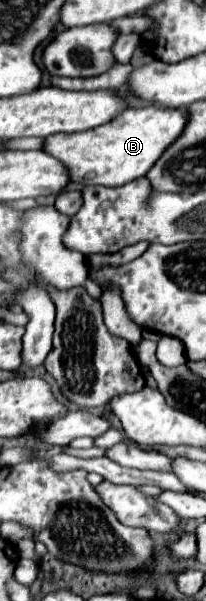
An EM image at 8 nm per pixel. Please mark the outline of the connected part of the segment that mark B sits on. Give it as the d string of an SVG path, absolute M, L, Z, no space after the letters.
M129 108L125 114L103 126L73 134L53 134L45 140L43 150L69 166L73 182L83 186L123 186L145 176L157 158L161 158L161 154L183 134L187 122L187 108Z

